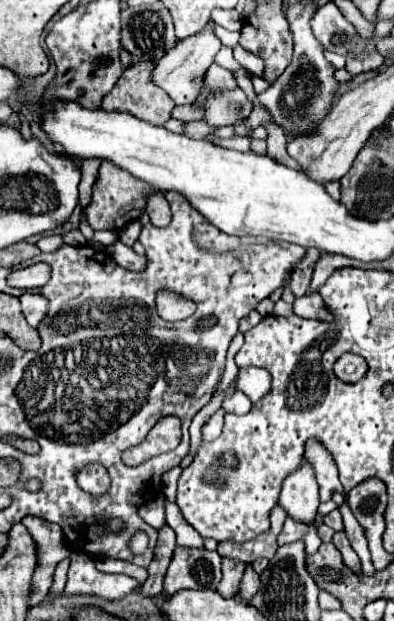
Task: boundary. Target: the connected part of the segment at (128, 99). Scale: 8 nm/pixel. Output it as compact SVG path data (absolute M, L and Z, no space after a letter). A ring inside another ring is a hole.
M134 61L132 65L128 65L122 77L118 79L118 83L114 85L114 89L102 99L102 105L108 111L130 111L154 125L164 125L168 119L172 119L172 111L176 105L174 105L174 99L170 99L170 95L166 95L166 91L150 79L154 67L156 67L156 61Z

